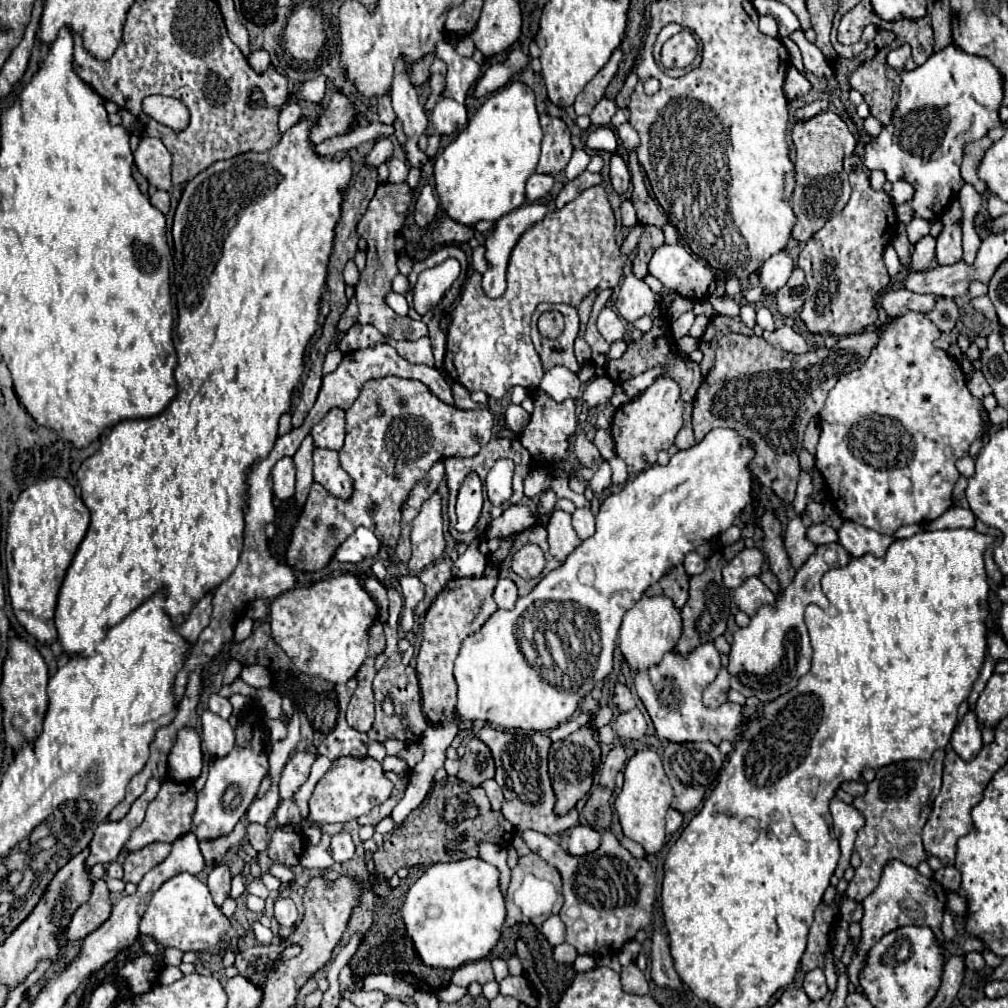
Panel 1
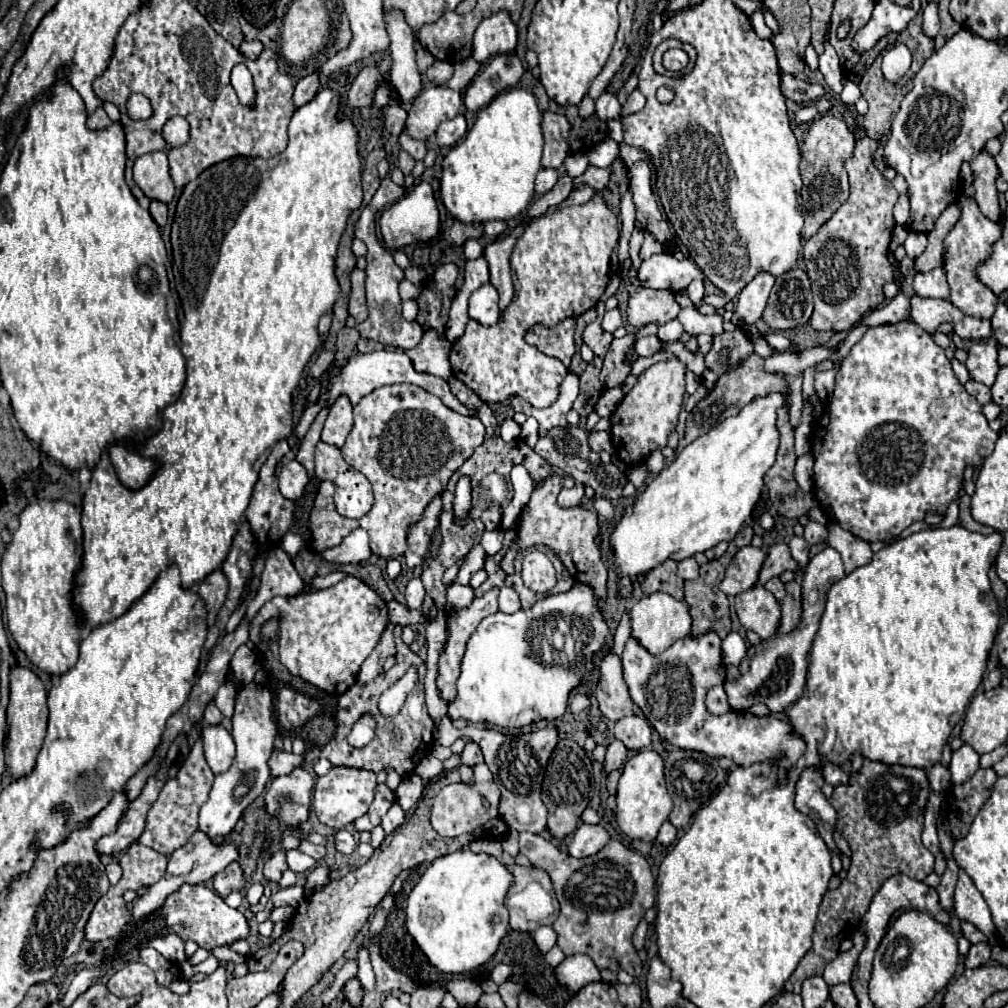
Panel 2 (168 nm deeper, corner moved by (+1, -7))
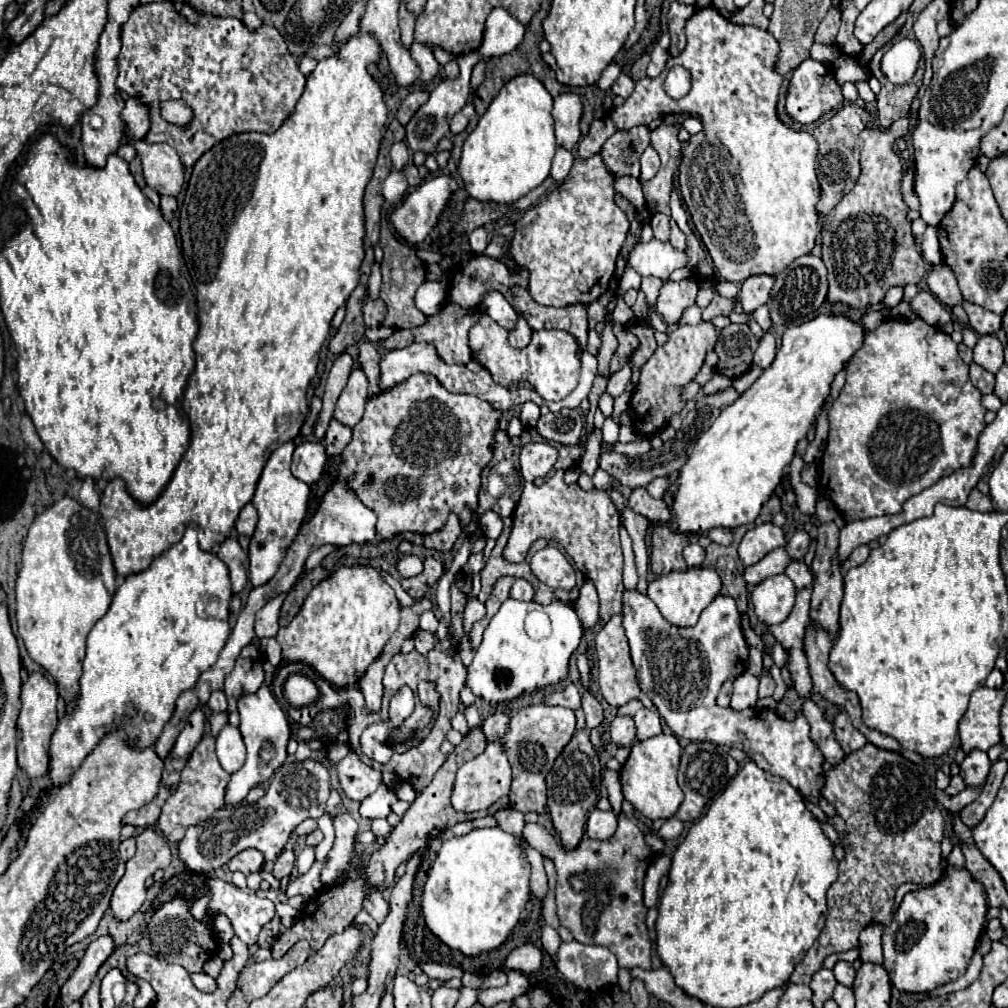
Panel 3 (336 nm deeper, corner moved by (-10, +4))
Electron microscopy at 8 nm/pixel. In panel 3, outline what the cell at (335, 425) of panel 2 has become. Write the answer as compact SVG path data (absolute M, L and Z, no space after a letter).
M355 368L335 404L335 418L341 424L353 428L361 420L365 404L367 404L367 386L369 382L365 372L361 368Z

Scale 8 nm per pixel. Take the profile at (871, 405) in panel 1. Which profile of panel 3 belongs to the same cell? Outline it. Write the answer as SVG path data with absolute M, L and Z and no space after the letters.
M895 318L885 320L881 326L877 326L873 332L869 332L865 336L863 348L851 358L851 362L845 368L845 374L847 374L845 386L843 386L841 394L835 398L833 406L829 408L829 438L827 438L827 446L825 446L821 462L823 462L825 474L829 476L829 482L825 486L827 498L837 506L837 510L843 514L843 518L847 522L867 520L867 518L883 516L883 514L899 514L905 500L909 500L911 496L933 486L937 480L953 474L957 468L971 466L973 456L977 452L977 438L985 428L985 420L983 420L985 408L981 404L981 392L969 380L969 366L957 354L957 344L941 328L931 326L923 320L913 320L913 322L895 320Z

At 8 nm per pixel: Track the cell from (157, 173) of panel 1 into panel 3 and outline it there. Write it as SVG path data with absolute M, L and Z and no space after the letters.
M135 140L133 144L141 156L143 176L149 188L157 194L177 196L183 186L183 164L169 144L149 144Z

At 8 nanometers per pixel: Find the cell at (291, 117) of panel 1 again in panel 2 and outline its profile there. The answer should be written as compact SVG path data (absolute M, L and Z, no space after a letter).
M312 73L312 75L304 77L304 79L300 79L298 85L296 85L296 89L294 89L294 107L300 109L302 105L310 103L314 99L318 87L320 87L318 73Z

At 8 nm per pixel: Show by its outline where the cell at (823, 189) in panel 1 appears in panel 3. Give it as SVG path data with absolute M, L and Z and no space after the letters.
M845 104L833 118L825 120L821 126L815 128L813 136L819 142L819 156L817 156L817 178L821 184L821 200L817 204L817 212L829 214L839 200L849 192L857 178L859 178L859 134L871 120L869 112L857 104Z

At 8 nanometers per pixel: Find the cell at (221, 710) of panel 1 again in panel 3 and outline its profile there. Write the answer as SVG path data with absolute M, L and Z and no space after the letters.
M219 690L219 692L213 692L207 706L213 710L213 712L225 712L227 710L227 700L225 700L225 694Z

